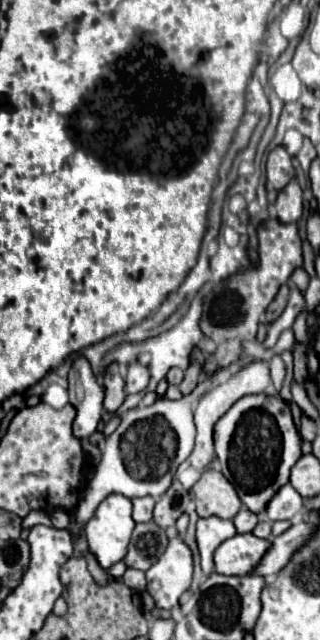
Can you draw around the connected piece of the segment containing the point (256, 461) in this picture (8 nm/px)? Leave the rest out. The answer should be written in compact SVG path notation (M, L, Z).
M245 395L241 397L217 423L215 423L215 453L221 463L221 473L225 479L235 487L239 499L247 505L253 513L263 513L269 505L269 499L277 493L279 487L289 483L289 471L301 457L301 437L293 425L289 405L279 397L259 395Z

